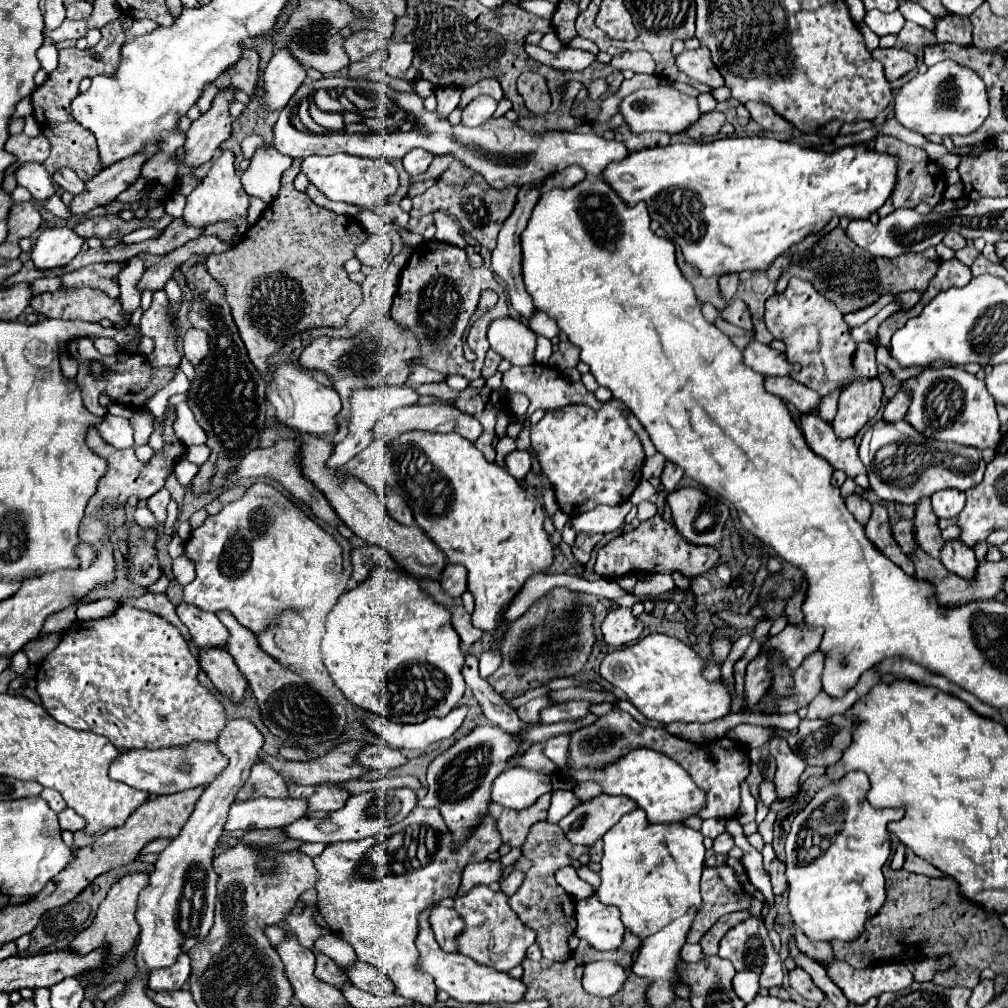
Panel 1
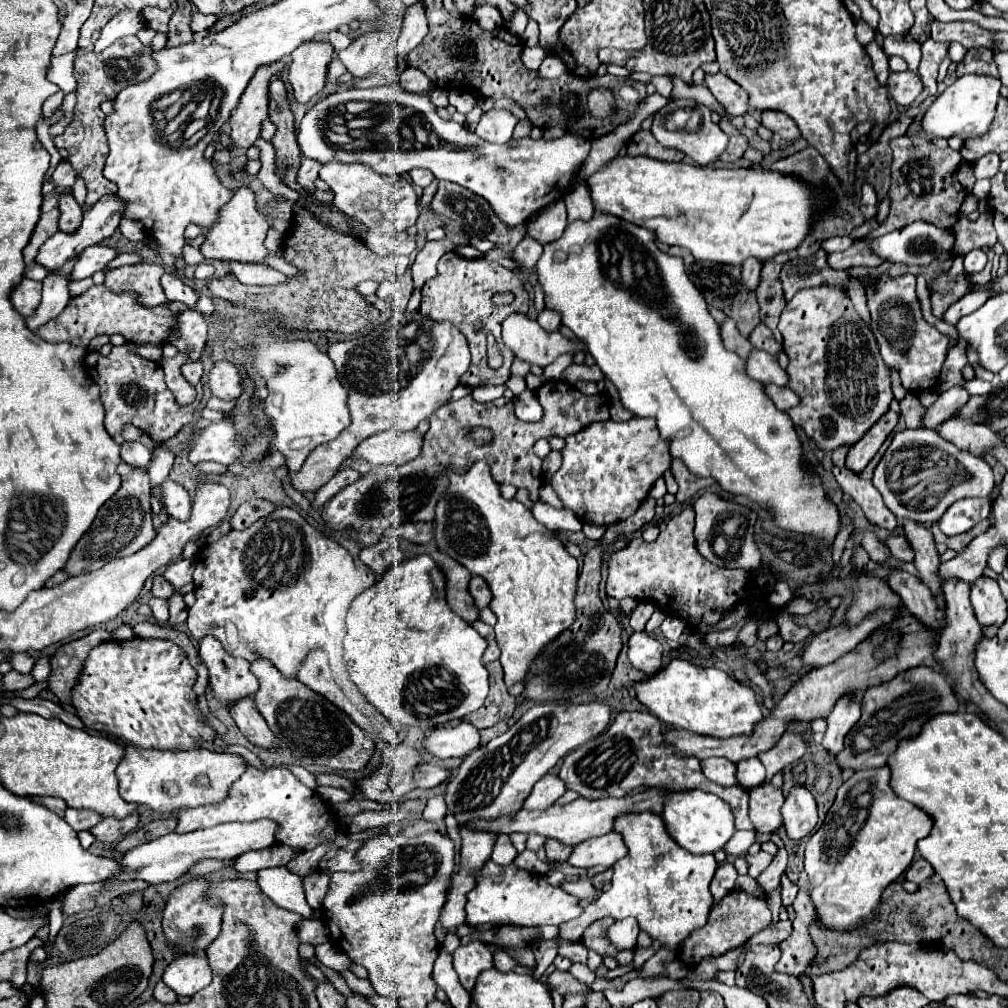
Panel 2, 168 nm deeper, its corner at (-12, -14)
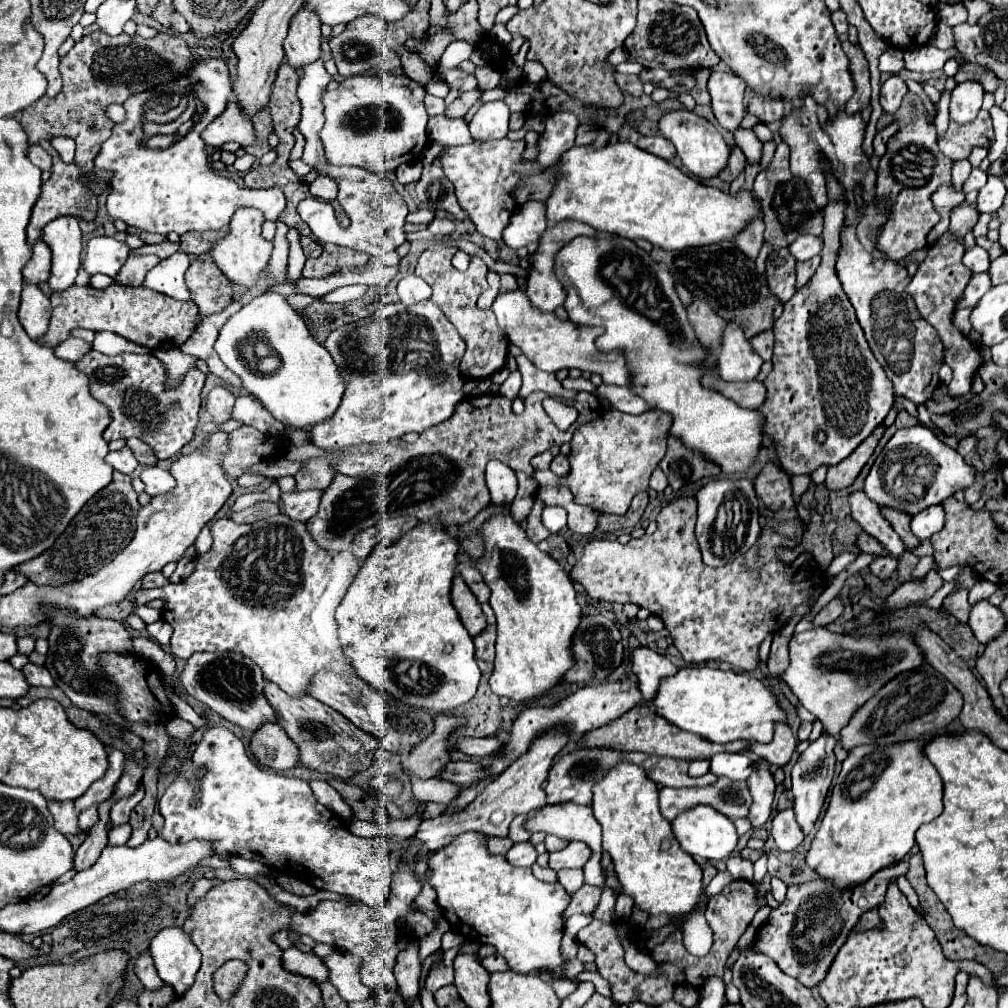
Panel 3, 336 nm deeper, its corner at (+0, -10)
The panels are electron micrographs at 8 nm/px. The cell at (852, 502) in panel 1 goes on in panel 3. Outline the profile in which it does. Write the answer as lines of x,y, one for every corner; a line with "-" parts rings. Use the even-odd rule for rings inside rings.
876,556
870,564
870,570
872,570
872,574
876,574
884,580
896,570
896,558
894,556

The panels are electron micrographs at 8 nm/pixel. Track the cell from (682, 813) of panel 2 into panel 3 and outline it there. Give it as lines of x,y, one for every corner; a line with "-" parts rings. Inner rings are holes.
692,806
684,812
680,812
672,820
672,832
684,852
688,852
692,856
702,856
708,860
726,860
738,842
738,834
736,834
732,820
724,814
720,814
718,810
714,810
712,806

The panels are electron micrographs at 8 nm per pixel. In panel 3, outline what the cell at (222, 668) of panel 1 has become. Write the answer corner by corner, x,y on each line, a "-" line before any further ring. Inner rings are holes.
266,722
252,732
250,752
260,764
274,770
294,768
298,764
298,748
290,742
290,738
286,738
286,732
272,722

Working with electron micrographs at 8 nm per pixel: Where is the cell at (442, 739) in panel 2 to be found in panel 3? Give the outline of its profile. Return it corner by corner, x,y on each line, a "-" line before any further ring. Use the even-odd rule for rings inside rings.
460,736
456,738
454,742
454,750
462,752
462,754
468,754
468,756
486,756
486,754
494,754
498,752
502,746
500,738
468,738
468,736

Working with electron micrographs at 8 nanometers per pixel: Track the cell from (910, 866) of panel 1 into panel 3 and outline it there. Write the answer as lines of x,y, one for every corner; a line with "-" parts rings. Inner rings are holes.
902,860
896,866
888,866
880,870
866,884
852,886
846,892
830,890
830,886
826,886
826,882
820,882
820,880
790,884
786,900
776,910
772,910
770,926
766,922
758,930
754,946
758,948
758,952
770,956
784,974
796,978
806,988
812,988
826,976
826,970
830,968
830,962
834,960
834,952
832,948
828,948
832,940
836,938
836,948
840,948
846,942
848,932
856,926
860,914
870,910
872,906
878,906
884,900
884,892
888,884
896,880
898,876
904,876
906,870
908,870
908,862
-
810,904
820,904
820,922
818,918
812,918

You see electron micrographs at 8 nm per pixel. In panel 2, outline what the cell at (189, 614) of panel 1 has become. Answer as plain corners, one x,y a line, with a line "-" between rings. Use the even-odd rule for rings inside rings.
202,638
198,652
208,668
208,690
216,700
230,706
240,698
252,698
258,692
258,678
250,672
250,662
226,654
216,638

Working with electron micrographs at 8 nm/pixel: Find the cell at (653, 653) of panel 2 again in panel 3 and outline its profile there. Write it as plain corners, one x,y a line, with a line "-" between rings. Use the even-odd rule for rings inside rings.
646,646
634,648
634,652
632,652
632,672
638,678
644,700
652,700
658,690
660,678
676,674
676,670
678,668
666,656
658,654

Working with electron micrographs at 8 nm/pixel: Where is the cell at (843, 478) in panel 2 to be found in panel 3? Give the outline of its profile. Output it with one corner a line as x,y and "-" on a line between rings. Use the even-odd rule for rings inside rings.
862,490
852,492
848,496
850,508
852,508
852,518
870,534
874,536
892,556
900,556
904,552
902,540
898,538
898,534
892,530
892,526
886,522
886,518
882,518
880,506
876,502
872,502
870,498
866,498
866,494

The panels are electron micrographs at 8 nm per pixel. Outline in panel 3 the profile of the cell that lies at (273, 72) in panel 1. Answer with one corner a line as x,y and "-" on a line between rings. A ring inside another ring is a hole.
308,10
296,12
296,18
290,22
288,36
284,40
284,52
286,62
302,70
306,64
320,58
320,24
316,14
308,14

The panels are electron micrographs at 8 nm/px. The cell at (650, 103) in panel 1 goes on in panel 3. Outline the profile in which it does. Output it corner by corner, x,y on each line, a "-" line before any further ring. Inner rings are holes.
682,108
682,110
666,112
658,120
658,134
668,138
676,146
676,152
678,152
680,160
684,162
686,170
700,176
700,178
710,178
710,176
718,174
726,166
728,146
726,146
724,138
720,136
720,132
706,118
700,118
692,110

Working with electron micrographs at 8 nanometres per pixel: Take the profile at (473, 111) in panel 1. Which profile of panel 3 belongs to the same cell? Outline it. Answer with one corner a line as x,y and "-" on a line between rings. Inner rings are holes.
498,100
498,102
486,102
478,108
474,118
468,124
468,130
474,140
498,140
508,134
508,118
510,110
508,106

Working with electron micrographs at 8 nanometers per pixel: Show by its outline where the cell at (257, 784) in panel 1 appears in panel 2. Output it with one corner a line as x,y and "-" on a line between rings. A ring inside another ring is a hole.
246,762
246,772
230,786
228,796
222,804
214,806
198,806
198,808
182,808
176,814
178,826
176,832
186,834
200,828
212,828
226,822
254,822
268,818
278,824
276,842
298,848
300,852
314,850
318,844
328,844
328,852
320,858
318,872
334,874
334,872
358,872
362,864
356,860
356,852
362,848
362,842
354,842
342,830
342,824
336,820
334,812
328,804
318,796
316,790
304,786
290,770
286,768
256,768

